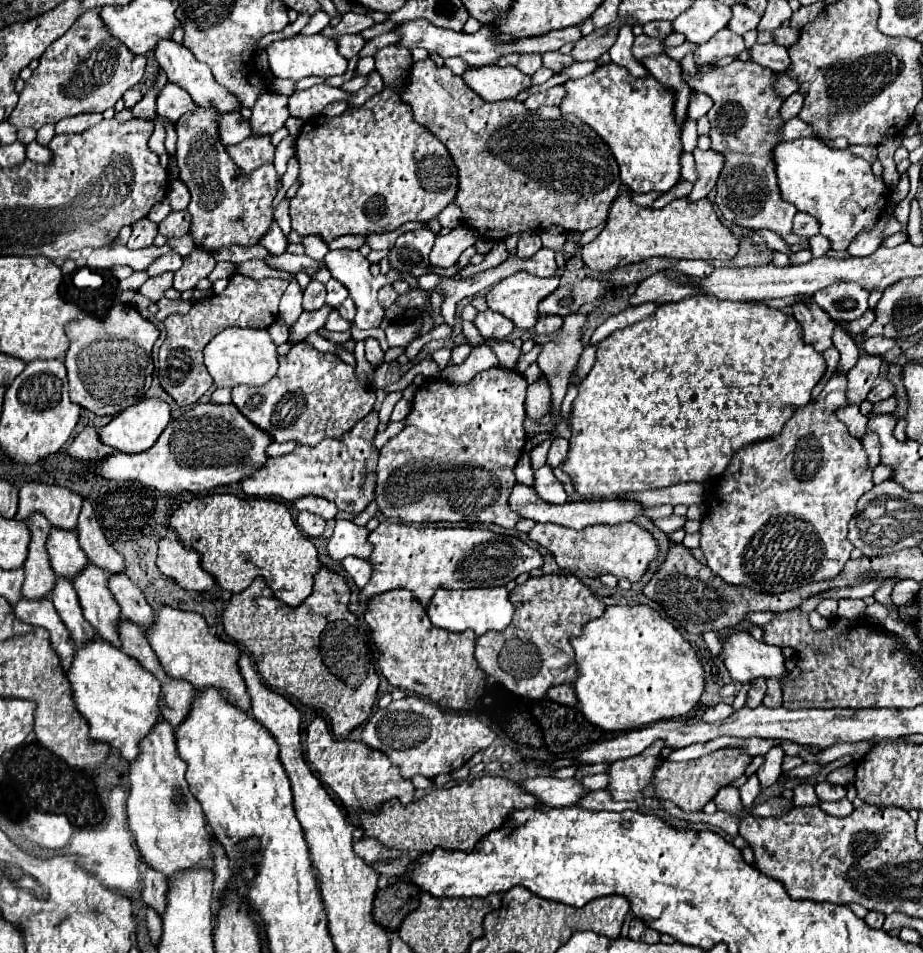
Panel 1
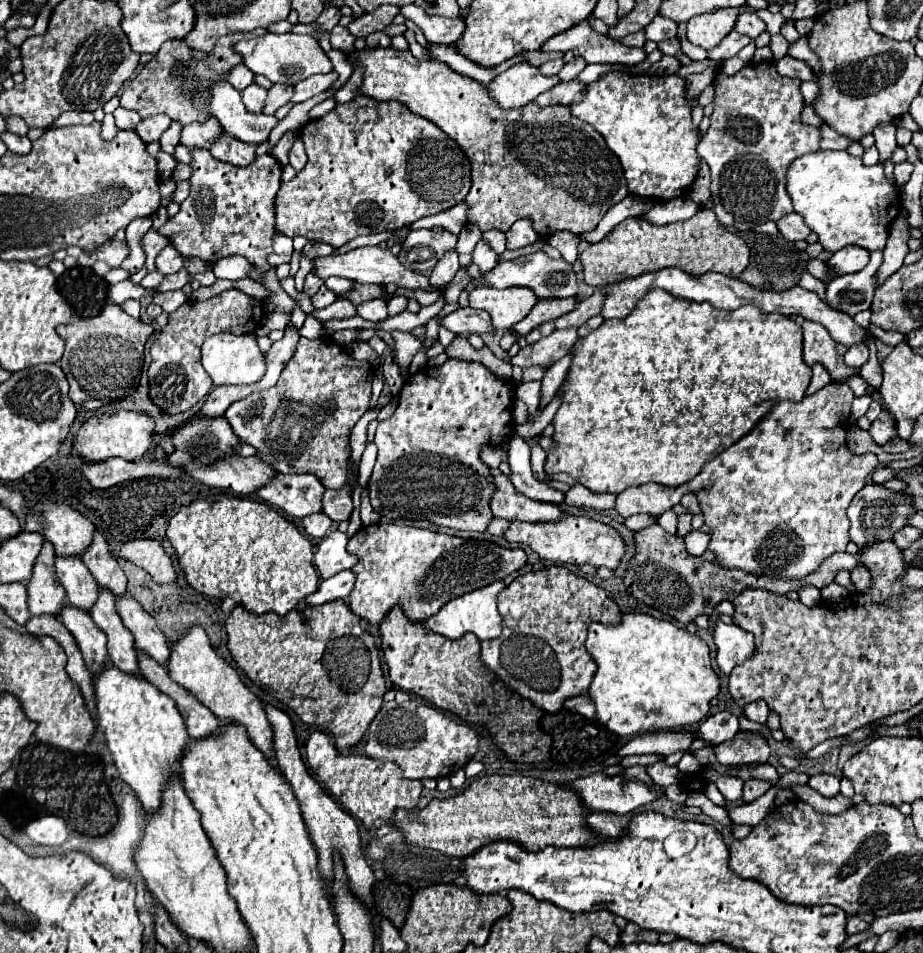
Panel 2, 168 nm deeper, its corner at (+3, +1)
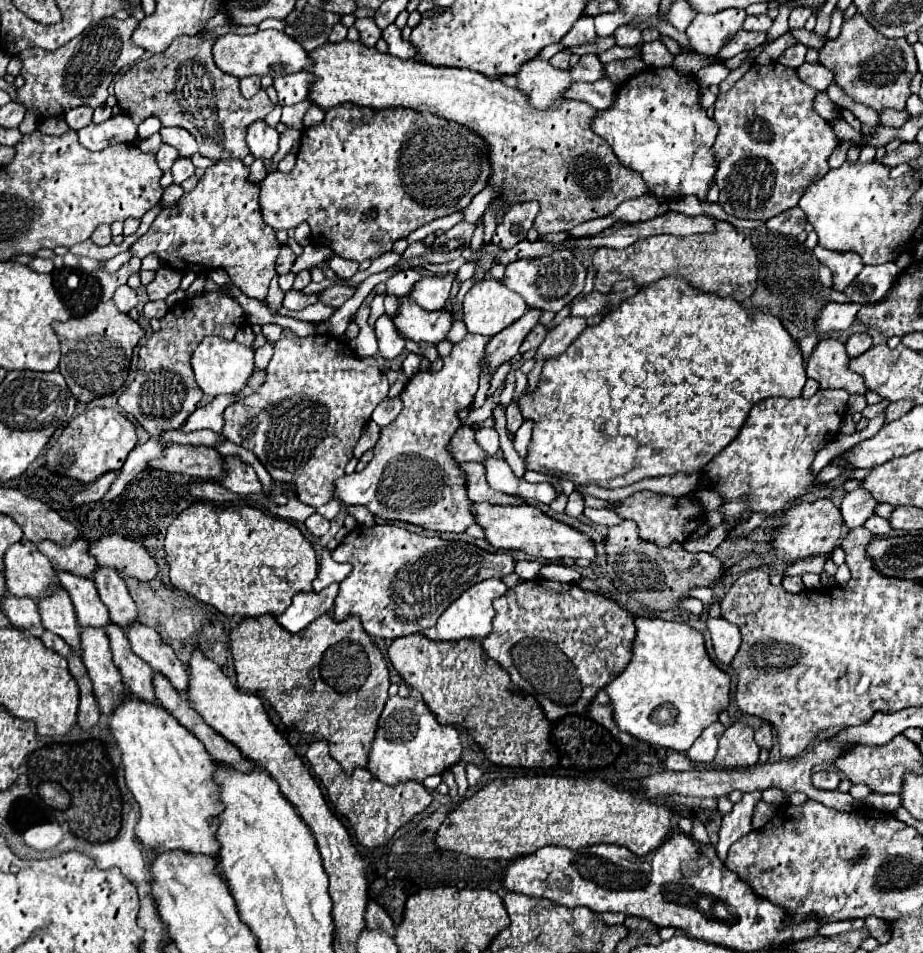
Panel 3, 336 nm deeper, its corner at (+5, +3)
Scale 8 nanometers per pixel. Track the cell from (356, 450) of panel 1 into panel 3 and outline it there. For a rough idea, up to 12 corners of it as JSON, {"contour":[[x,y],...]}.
{"contour":[[168,445],[148,467],[196,481],[224,475],[222,455],[204,445]]}

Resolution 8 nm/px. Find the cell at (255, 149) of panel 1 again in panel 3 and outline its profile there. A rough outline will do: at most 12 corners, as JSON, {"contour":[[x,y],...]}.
{"contour":[[176,37],[136,61],[114,93],[134,123],[186,129],[200,155],[244,159],[244,131],[275,105],[250,101],[212,59]]}

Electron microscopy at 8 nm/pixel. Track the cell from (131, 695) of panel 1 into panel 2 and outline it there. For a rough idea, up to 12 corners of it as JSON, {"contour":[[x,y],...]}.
{"contour":[[104,663],[94,711],[146,811],[190,739],[174,701]]}

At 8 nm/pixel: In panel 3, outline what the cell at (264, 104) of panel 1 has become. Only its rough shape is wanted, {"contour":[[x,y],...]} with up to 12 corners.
{"contour":[[260,77],[240,79],[240,93],[250,99],[260,91]]}

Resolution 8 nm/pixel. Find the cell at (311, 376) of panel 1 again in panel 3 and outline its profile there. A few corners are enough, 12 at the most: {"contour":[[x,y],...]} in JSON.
{"contour":[[282,329],[224,437],[302,503],[332,499],[390,383]]}

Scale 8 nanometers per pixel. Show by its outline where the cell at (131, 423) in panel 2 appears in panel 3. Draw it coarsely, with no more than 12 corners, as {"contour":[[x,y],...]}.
{"contour":[[116,409],[74,417],[48,447],[54,475],[92,483],[136,445]]}

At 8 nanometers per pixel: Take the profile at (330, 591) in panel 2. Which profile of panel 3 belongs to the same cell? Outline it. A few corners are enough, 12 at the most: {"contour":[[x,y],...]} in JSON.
{"contour":[[338,583],[320,593],[298,593],[276,617],[280,627],[300,633],[332,613]]}

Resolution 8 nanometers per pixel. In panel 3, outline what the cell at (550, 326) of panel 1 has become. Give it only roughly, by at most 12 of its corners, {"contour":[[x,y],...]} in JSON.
{"contour":[[538,325],[526,335],[520,353],[540,347],[546,329]]}

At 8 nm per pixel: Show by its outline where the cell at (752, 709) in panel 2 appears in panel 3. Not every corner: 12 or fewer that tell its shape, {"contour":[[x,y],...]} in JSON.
{"contour":[[770,727],[758,729],[754,739],[762,749],[774,747]]}

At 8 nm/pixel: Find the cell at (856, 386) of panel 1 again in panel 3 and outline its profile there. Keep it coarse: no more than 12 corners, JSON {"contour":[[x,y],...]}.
{"contour":[[868,333],[852,335],[846,343],[850,357],[862,355],[872,347]]}

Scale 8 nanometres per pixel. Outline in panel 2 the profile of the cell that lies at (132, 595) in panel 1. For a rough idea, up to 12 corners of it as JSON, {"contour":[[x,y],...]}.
{"contour":[[128,593],[116,611],[140,647],[160,665],[170,655],[154,617]]}

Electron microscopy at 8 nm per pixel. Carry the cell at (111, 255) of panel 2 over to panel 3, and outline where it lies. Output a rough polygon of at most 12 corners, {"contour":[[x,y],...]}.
{"contour":[[236,159],[160,209],[130,251],[224,269],[264,301],[280,243]]}

